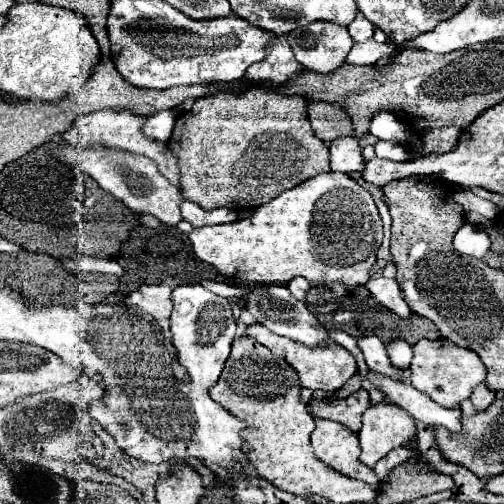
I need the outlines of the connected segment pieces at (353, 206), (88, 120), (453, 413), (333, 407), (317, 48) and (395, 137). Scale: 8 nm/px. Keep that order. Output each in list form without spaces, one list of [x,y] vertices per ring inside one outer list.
[[[324,173],[304,181],[302,185],[296,185],[294,189],[284,191],[270,203],[260,205],[252,217],[234,223],[192,229],[188,233],[188,239],[192,241],[194,253],[202,261],[214,265],[222,275],[228,275],[238,283],[286,285],[290,279],[302,275],[308,281],[318,283],[342,281],[348,289],[354,289],[354,293],[364,299],[368,297],[368,291],[364,287],[366,281],[370,279],[368,271],[374,265],[376,251],[382,245],[382,219],[378,215],[372,195],[362,185],[358,185],[354,179],[342,173]]]
[[[96,111],[96,113],[90,113],[90,115],[84,115],[80,117],[74,127],[70,131],[66,131],[62,137],[78,147],[78,149],[86,149],[86,147],[94,147],[98,143],[110,147],[110,149],[126,149],[126,151],[132,151],[132,153],[144,153],[146,157],[154,159],[160,167],[160,173],[164,173],[164,177],[168,177],[176,187],[178,187],[178,167],[176,167],[176,157],[168,151],[166,145],[160,145],[148,137],[142,135],[142,117],[136,117],[128,111]]]
[[[368,371],[368,381],[382,391],[382,395],[390,401],[406,409],[414,419],[430,427],[446,427],[450,431],[460,431],[460,409],[448,409],[434,403],[428,395],[414,389],[408,381],[392,381],[392,377],[376,377],[376,373]]]
[[[358,389],[356,393],[352,393],[346,399],[340,401],[324,401],[324,399],[312,399],[308,403],[310,407],[310,415],[314,419],[330,419],[336,423],[342,423],[344,427],[348,427],[352,433],[358,433],[362,427],[362,413],[364,409],[368,409],[370,405],[370,397],[366,389]]]
[[[314,21],[306,27],[294,29],[288,33],[288,43],[296,59],[316,73],[338,69],[352,49],[348,27],[332,25],[330,21]]]
[[[380,111],[372,117],[370,133],[376,135],[378,139],[396,141],[396,143],[404,143],[410,139],[410,133],[404,129],[404,123],[396,115],[386,113],[386,111]]]

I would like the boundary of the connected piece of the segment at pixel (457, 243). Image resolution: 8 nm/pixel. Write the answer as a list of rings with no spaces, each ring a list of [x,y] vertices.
[[[466,223],[454,235],[454,249],[458,253],[482,259],[490,251],[490,237],[480,227]]]

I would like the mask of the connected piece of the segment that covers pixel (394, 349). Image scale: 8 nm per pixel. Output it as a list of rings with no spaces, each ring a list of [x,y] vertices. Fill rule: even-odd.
[[[395,340],[386,344],[388,357],[392,361],[392,365],[396,365],[398,369],[408,369],[410,359],[412,359],[412,347],[404,340]]]

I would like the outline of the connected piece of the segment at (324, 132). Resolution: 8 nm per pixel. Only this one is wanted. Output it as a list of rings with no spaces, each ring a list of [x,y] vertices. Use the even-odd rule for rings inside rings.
[[[324,101],[308,103],[308,119],[310,119],[312,131],[324,143],[334,141],[344,135],[354,135],[352,117],[348,117],[342,105],[332,105]]]

